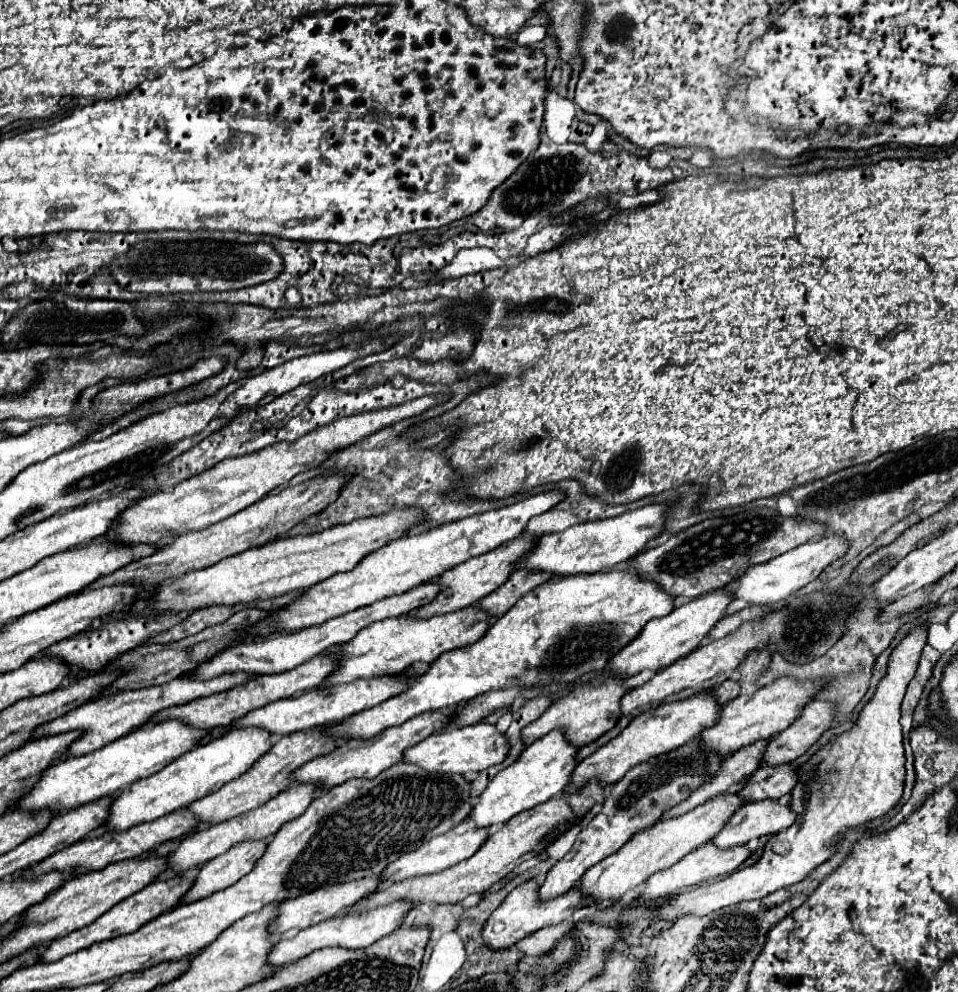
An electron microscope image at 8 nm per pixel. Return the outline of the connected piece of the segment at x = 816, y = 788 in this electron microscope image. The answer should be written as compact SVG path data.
M920 622L910 628L902 642L892 650L884 678L878 682L874 696L860 710L854 726L806 762L796 766L796 786L790 792L790 808L796 812L792 826L778 832L766 842L764 854L752 866L740 868L722 880L708 882L690 892L682 892L664 902L656 916L676 920L684 914L696 912L704 916L716 908L738 904L744 900L762 898L778 888L786 888L808 878L820 864L824 864L834 852L844 832L864 826L870 820L886 816L902 798L904 790L904 748L900 726L900 704L908 682L914 678L922 648L926 646L928 622Z

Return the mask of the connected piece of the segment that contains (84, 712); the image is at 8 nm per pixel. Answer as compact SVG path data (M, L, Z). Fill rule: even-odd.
M224 674L218 676L214 680L202 682L202 680L184 680L184 678L176 678L168 684L160 684L160 686L150 686L150 688L140 688L140 690L132 690L132 692L120 692L120 696L108 696L108 700L90 700L74 710L70 710L68 714L48 722L48 724L40 724L36 728L36 732L32 732L32 738L42 738L42 736L54 736L60 732L72 732L78 730L82 732L66 750L66 756L84 756L88 752L94 752L102 746L106 746L108 742L116 740L118 736L126 736L128 732L136 730L138 726L142 726L150 716L154 716L156 712L170 708L170 706L178 706L178 704L186 704L190 700L196 698L204 698L216 692L224 692L236 684L242 684L244 680L252 678L252 674Z

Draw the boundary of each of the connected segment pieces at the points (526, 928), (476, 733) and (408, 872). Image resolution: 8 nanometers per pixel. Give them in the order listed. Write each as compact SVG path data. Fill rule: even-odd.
M528 880L520 886L516 886L506 900L492 912L492 916L488 918L488 922L482 928L482 942L486 948L490 950L506 950L510 946L514 946L516 942L520 942L524 936L530 936L532 932L546 928L546 926L556 926L560 922L564 922L568 916L572 916L578 908L582 908L586 904L586 898L580 896L580 892L576 888L568 890L566 894L540 904L536 900L538 896L538 886L534 880Z
M480 722L474 726L464 728L446 728L442 732L436 732L434 736L428 736L426 740L418 742L416 746L410 746L402 762L420 766L426 772L444 772L444 774L478 774L480 770L486 770L488 766L494 766L502 762L508 754L508 744L504 734L500 734L492 724Z
M470 830L470 832L464 832L464 834L446 832L442 836L436 836L436 838L428 840L426 844L422 844L420 848L416 848L414 852L408 852L408 854L400 856L398 860L394 860L392 864L388 864L388 868L384 868L380 872L380 880L384 884L394 884L394 882L402 882L402 880L408 880L408 878L442 872L444 868L450 868L452 864L456 864L456 862L472 856L472 852L476 852L476 848L480 848L480 840L484 840L486 834L490 834L490 830L484 830L484 832Z

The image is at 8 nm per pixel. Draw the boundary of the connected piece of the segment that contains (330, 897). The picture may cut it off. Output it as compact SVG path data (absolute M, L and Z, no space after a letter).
M368 878L368 880L348 882L348 884L324 886L324 888L318 888L314 892L306 892L298 898L282 900L282 902L278 902L278 916L272 918L272 922L268 924L268 932L286 932L290 928L308 928L308 926L314 926L314 924L324 922L328 918L334 918L334 916L342 914L348 906L356 904L356 900L360 900L360 898L368 896L370 892L374 892L378 886L380 886L380 880Z

